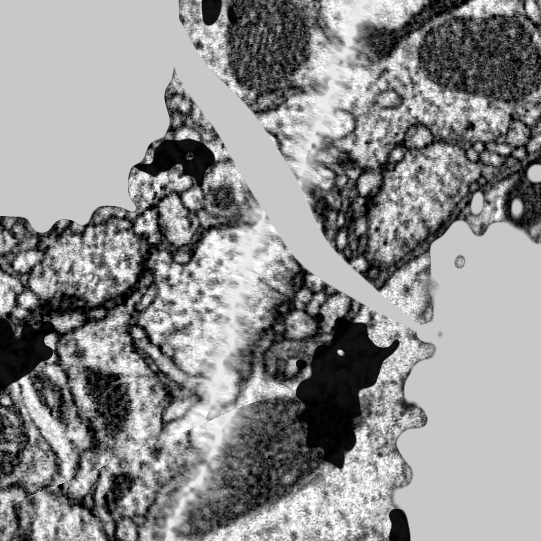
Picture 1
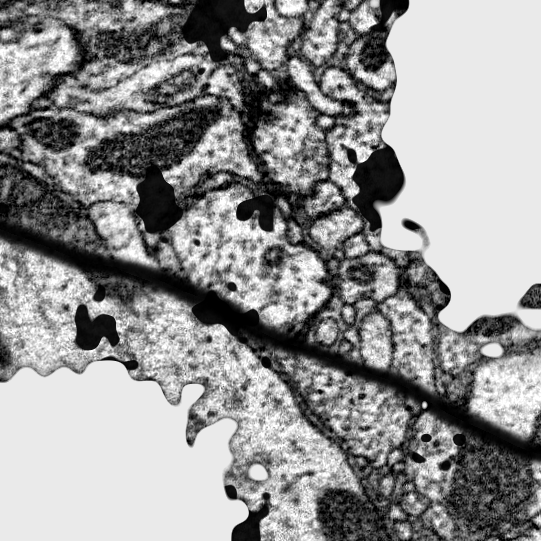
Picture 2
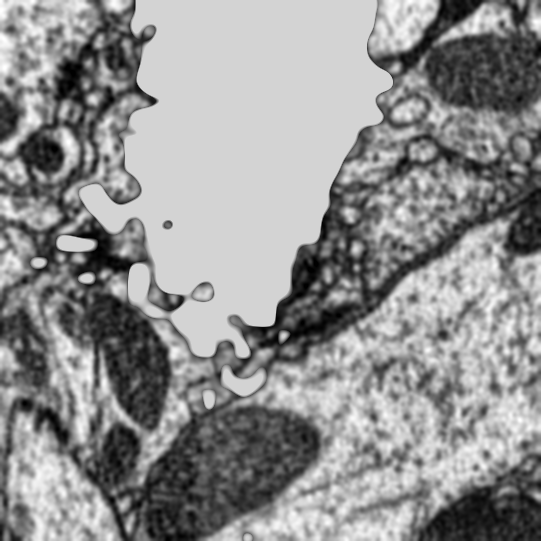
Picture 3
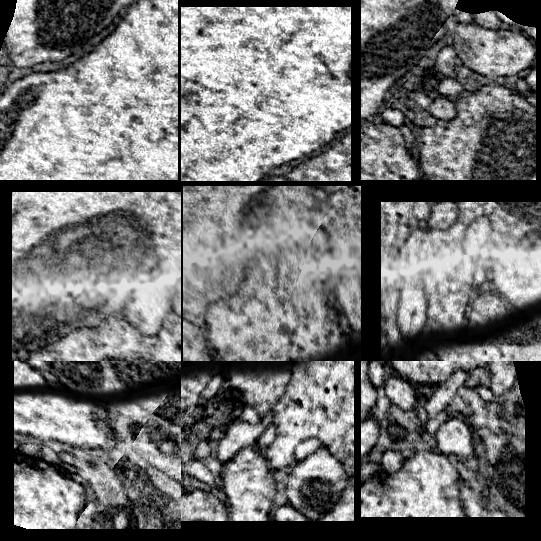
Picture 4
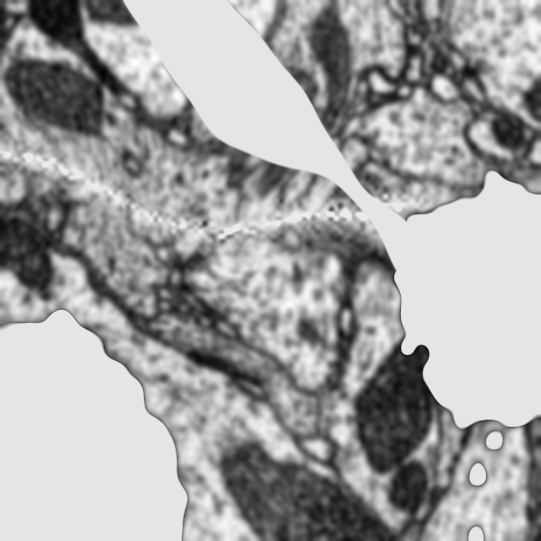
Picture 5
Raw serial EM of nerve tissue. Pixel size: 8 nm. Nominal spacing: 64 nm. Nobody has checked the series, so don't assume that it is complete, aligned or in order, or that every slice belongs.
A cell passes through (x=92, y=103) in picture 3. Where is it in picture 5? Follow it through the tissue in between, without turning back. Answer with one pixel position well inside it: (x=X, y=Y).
(x=440, y=85)

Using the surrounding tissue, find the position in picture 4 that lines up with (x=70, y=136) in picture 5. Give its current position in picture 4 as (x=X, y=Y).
(x=474, y=148)

